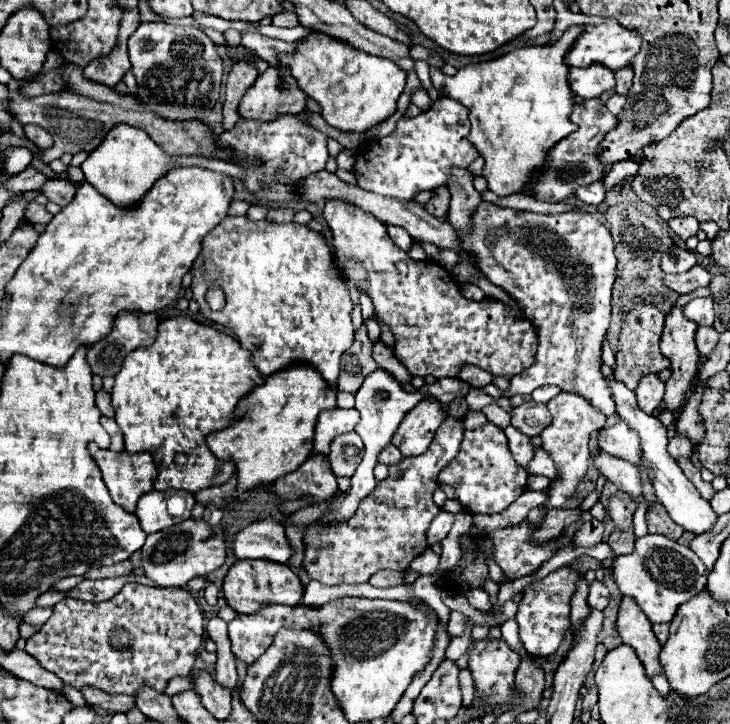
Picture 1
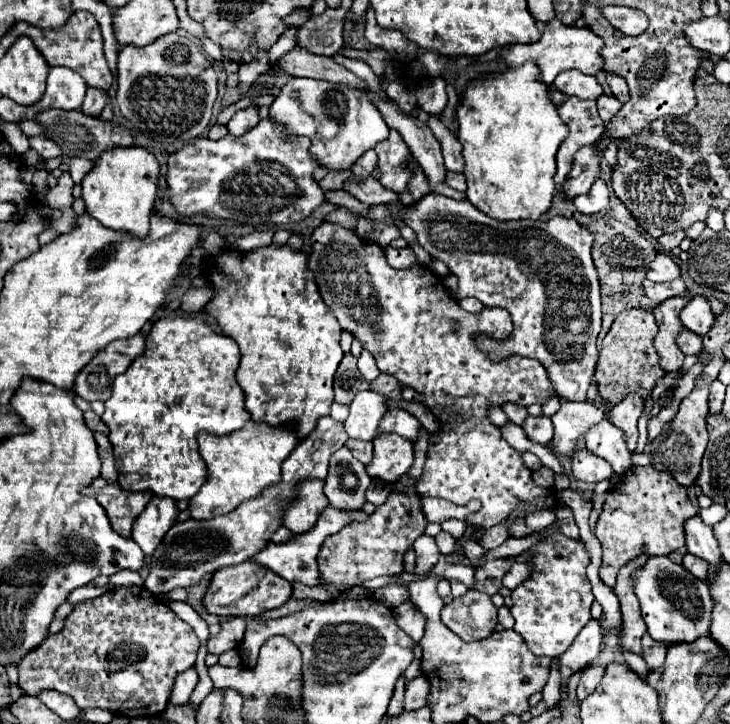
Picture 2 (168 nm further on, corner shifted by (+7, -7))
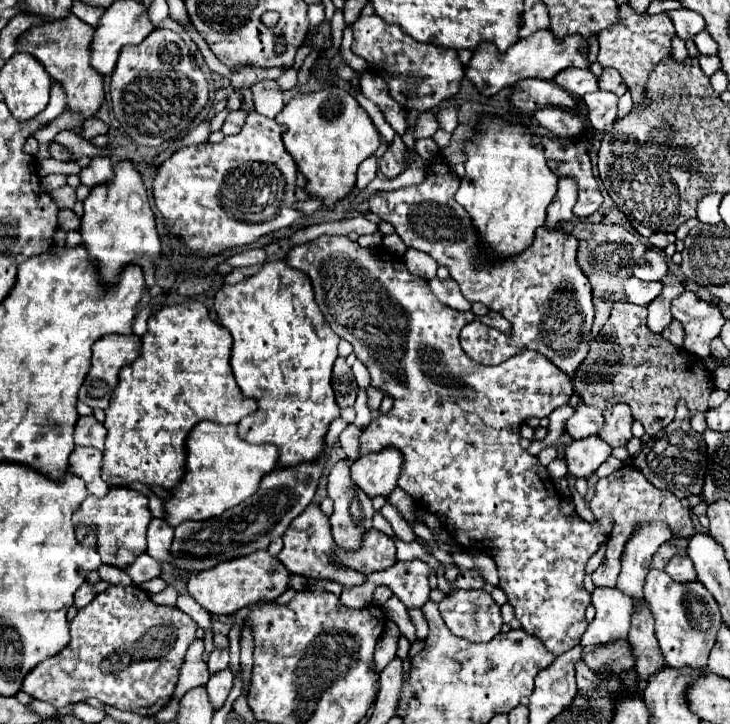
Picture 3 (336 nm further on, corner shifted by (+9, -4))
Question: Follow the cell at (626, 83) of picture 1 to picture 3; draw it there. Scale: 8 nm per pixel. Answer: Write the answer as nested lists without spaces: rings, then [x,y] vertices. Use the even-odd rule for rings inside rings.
[[[613,68],[603,70],[603,74],[599,76],[599,88],[609,90],[609,92],[613,92],[617,96],[623,96],[627,92],[627,86],[625,86],[621,74],[617,70],[613,70]]]

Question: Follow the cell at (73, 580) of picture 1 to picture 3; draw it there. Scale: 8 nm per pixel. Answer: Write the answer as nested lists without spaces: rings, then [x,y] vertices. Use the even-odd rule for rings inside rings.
[[[103,564],[99,569],[100,578],[109,585],[129,586],[133,584],[131,577],[121,569]]]

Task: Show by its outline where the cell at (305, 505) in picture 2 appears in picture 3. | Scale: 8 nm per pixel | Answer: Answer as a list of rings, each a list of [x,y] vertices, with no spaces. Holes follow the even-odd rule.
[[[311,502],[287,528],[287,532],[283,534],[283,550],[279,552],[279,560],[285,564],[287,570],[291,570],[291,574],[301,574],[301,576],[313,576],[313,578],[327,578],[327,580],[337,580],[341,586],[357,586],[365,582],[365,576],[359,572],[353,572],[349,568],[345,568],[345,572],[337,570],[331,560],[329,560],[329,552],[333,550],[335,542],[331,536],[331,528],[329,528],[329,518],[321,512],[321,508]]]

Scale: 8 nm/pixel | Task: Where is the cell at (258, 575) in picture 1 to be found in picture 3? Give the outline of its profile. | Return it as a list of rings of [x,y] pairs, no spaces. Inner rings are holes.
[[[261,550],[237,560],[227,560],[225,564],[217,564],[217,568],[191,574],[187,590],[191,598],[195,598],[211,614],[235,614],[245,606],[275,602],[287,590],[289,578],[291,572],[269,552]]]

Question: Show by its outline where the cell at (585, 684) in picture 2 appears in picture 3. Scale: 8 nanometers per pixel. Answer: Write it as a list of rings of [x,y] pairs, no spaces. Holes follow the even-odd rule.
[[[611,642],[595,652],[585,654],[583,662],[591,670],[611,670],[621,674],[623,670],[633,668],[633,654],[629,642]]]

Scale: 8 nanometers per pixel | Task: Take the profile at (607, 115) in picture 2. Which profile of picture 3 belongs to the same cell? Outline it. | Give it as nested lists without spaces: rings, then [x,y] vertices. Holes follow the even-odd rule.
[[[597,90],[583,96],[583,102],[589,110],[591,126],[597,132],[609,132],[609,128],[613,126],[617,118],[617,100],[619,100],[617,94],[605,90]]]

